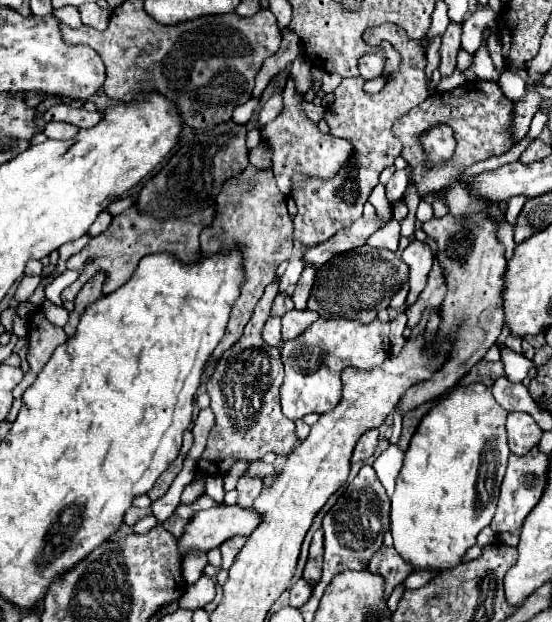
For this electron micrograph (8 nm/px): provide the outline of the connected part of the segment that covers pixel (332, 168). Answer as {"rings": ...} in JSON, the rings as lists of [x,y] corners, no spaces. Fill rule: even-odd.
{"rings":[[[287,78],[285,90],[285,106],[283,112],[271,122],[265,124],[261,128],[261,142],[271,150],[271,160],[273,160],[273,174],[277,180],[277,188],[285,194],[291,196],[291,176],[295,172],[307,174],[307,176],[317,176],[317,178],[333,178],[337,174],[339,168],[345,166],[345,162],[351,158],[353,154],[353,146],[347,140],[339,140],[339,138],[331,138],[329,134],[319,132],[317,124],[313,124],[305,112],[301,110],[301,100],[299,100],[299,92],[293,86],[293,78]]]}

